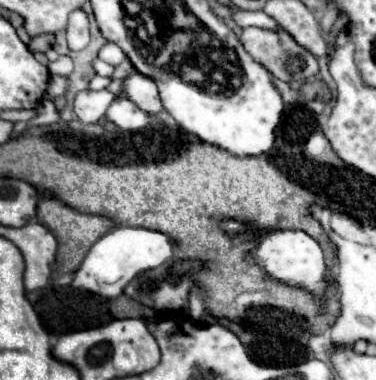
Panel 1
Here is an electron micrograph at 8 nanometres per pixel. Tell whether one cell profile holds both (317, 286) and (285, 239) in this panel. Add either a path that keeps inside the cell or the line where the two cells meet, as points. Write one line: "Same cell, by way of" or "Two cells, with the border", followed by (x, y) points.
Same cell, by way of (316, 286)

